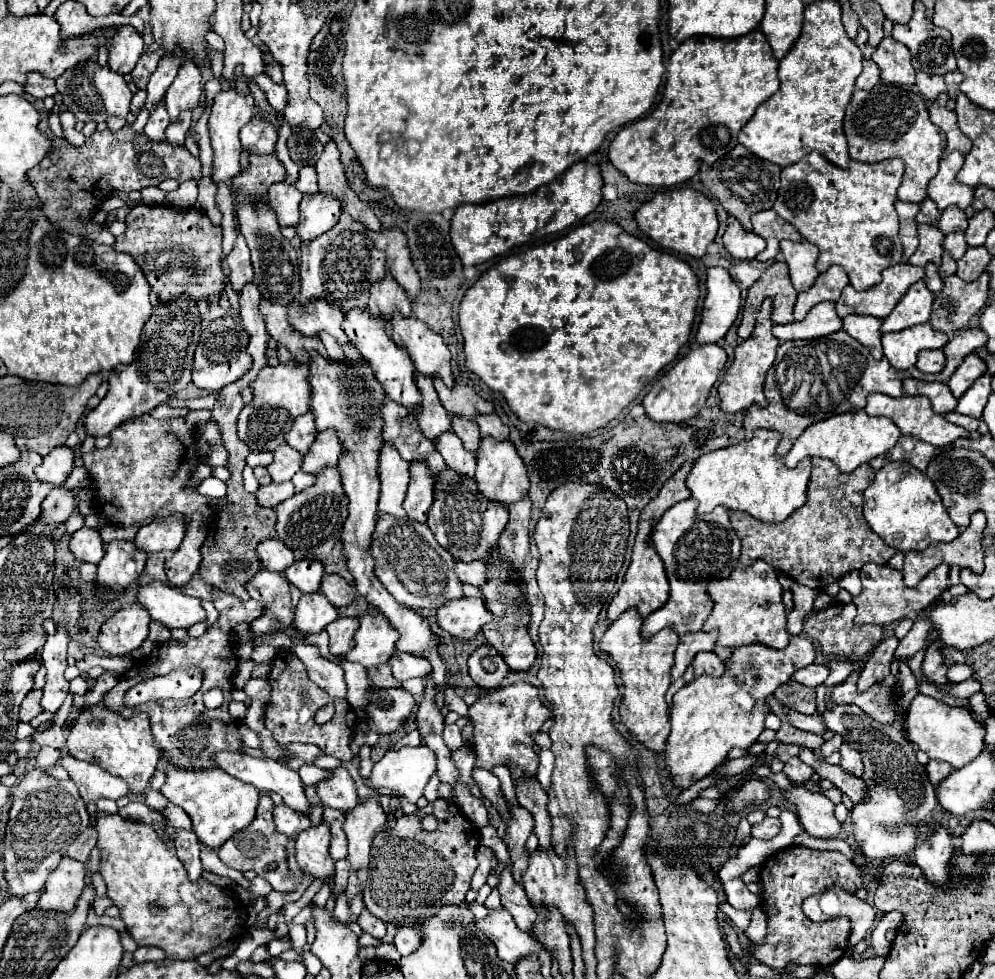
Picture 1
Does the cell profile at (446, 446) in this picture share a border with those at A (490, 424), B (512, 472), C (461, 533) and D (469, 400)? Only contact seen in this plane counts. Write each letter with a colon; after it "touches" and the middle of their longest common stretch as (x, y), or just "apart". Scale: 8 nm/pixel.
A: apart
B: touches (475, 466)
C: touches (460, 473)
D: apart

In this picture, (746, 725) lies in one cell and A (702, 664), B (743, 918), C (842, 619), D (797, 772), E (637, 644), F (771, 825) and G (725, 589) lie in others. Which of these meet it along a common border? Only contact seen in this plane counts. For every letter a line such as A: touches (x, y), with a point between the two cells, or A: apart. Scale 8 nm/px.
A: touches (713, 676)
B: apart
C: touches (812, 642)
D: apart
E: touches (669, 728)
F: apart
G: touches (765, 645)

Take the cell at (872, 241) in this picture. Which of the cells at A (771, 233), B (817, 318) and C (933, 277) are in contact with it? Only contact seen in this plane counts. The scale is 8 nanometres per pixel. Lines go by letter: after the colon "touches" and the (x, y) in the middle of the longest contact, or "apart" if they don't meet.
A: touches (789, 222)
B: apart
C: apart

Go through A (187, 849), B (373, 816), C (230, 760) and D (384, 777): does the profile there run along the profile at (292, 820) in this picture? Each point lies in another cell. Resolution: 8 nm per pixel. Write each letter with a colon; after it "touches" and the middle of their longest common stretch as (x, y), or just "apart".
A: apart
B: apart
C: touches (295, 809)
D: apart

